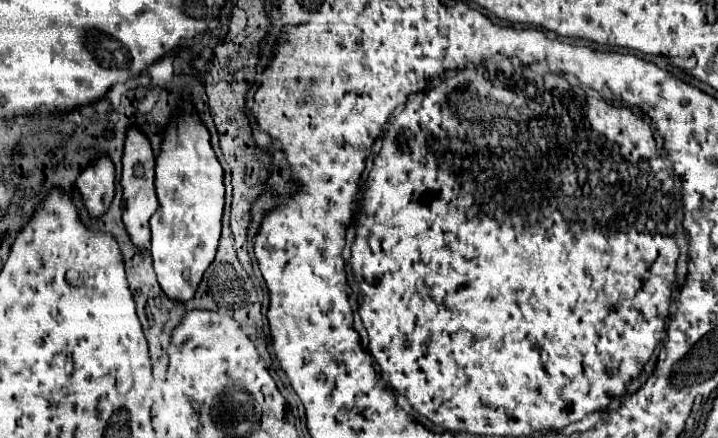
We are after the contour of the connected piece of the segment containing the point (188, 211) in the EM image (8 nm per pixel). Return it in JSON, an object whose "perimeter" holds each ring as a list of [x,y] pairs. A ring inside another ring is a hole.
{"perimeter":[[[189,101],[183,103],[183,113],[167,127],[163,147],[157,157],[155,189],[161,207],[151,217],[153,267],[159,285],[169,299],[189,301],[195,295],[207,267],[215,259],[215,245],[207,241],[213,235],[221,235],[225,209],[223,167],[211,149],[209,131]]]}

